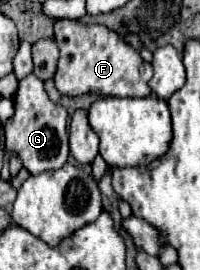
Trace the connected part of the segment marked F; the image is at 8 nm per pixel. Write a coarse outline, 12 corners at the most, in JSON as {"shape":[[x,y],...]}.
{"shape":[[55,23],[63,95],[149,97],[149,63],[115,31]]}

